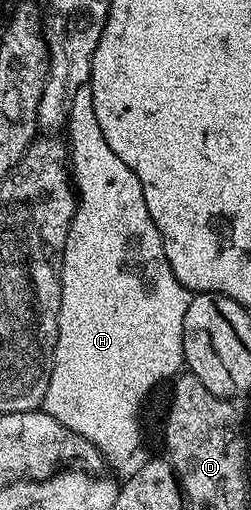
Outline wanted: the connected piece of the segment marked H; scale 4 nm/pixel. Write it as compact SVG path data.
M88 84L81 86L72 100L68 133L77 210L73 212L65 251L59 262L61 310L53 370L43 409L81 437L86 437L104 458L125 461L141 445L141 425L137 422L141 400L157 389L158 378L167 373L177 377L182 372L185 359L183 315L187 315L191 293L178 278L169 279L177 277L175 271L171 271L171 275L165 277L165 297L161 299L157 295L157 241L159 239L159 245L163 245L163 239L151 219L151 211L147 211L147 199L143 199L143 187L135 171L131 171L131 167L107 147L107 139L103 139Z

